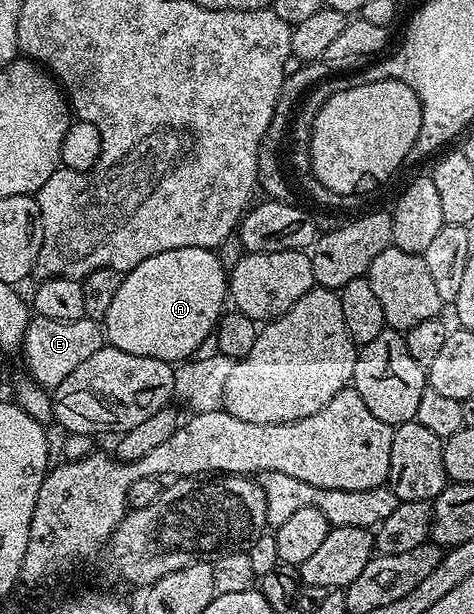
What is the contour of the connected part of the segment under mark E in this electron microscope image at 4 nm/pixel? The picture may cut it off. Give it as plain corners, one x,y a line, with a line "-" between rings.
33,315
29,319
22,345
24,364
28,367
27,375
41,388
54,390
63,380
70,378
70,374
74,374
74,370
78,370
78,366
90,358
90,354
105,347
105,344
105,333
95,320
85,318
74,322
54,322
50,318

